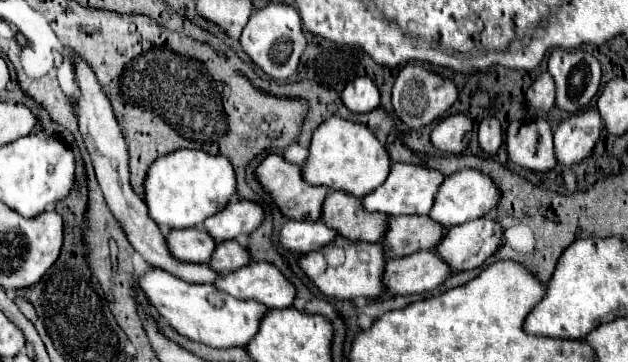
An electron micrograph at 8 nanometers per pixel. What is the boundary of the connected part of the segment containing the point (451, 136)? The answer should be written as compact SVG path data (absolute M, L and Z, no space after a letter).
M464 114L444 118L432 130L432 144L444 154L462 154L472 138L472 122Z

